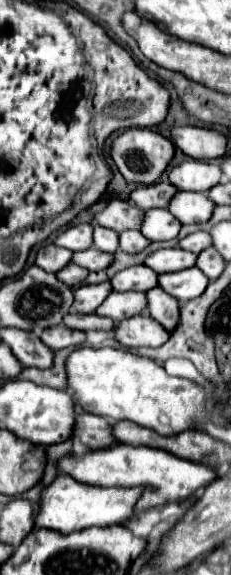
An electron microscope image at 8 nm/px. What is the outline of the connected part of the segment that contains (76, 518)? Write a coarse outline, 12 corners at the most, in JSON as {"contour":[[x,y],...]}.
{"contour":[[57,476],[37,528],[75,532],[135,518],[139,490]]}

